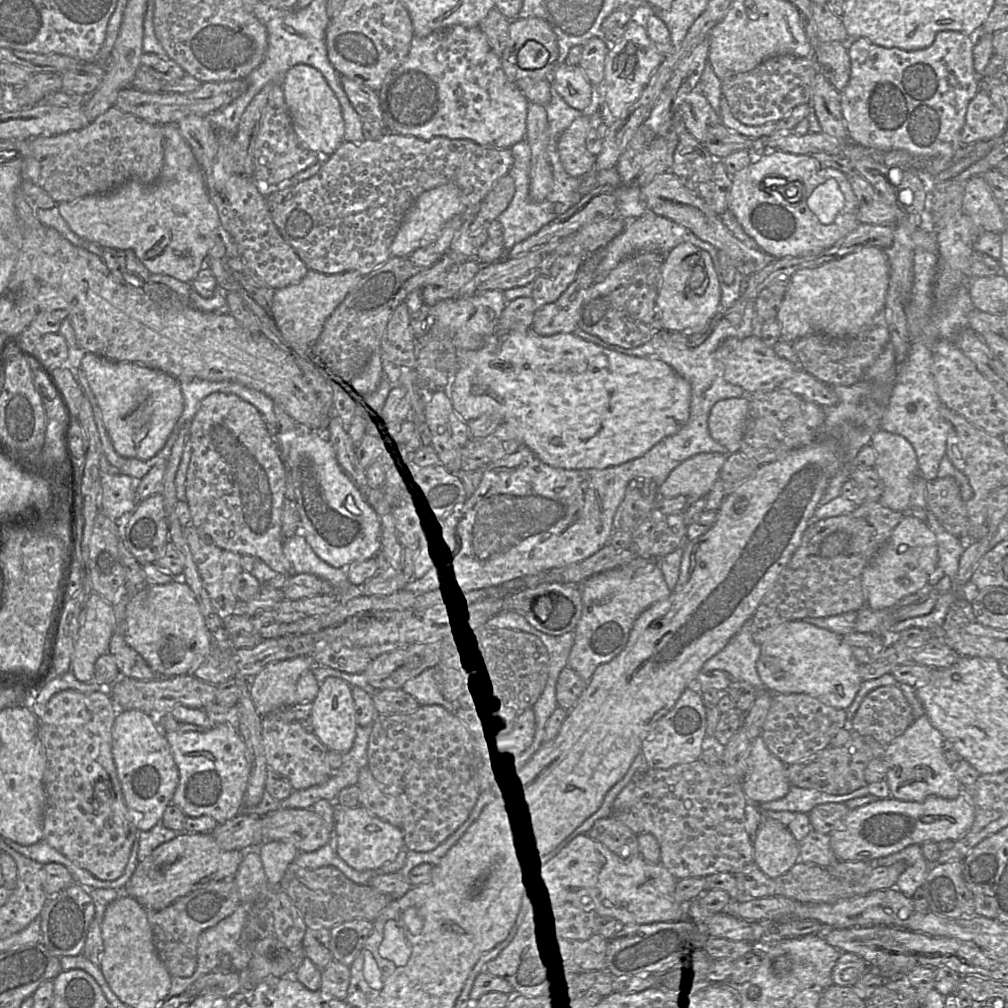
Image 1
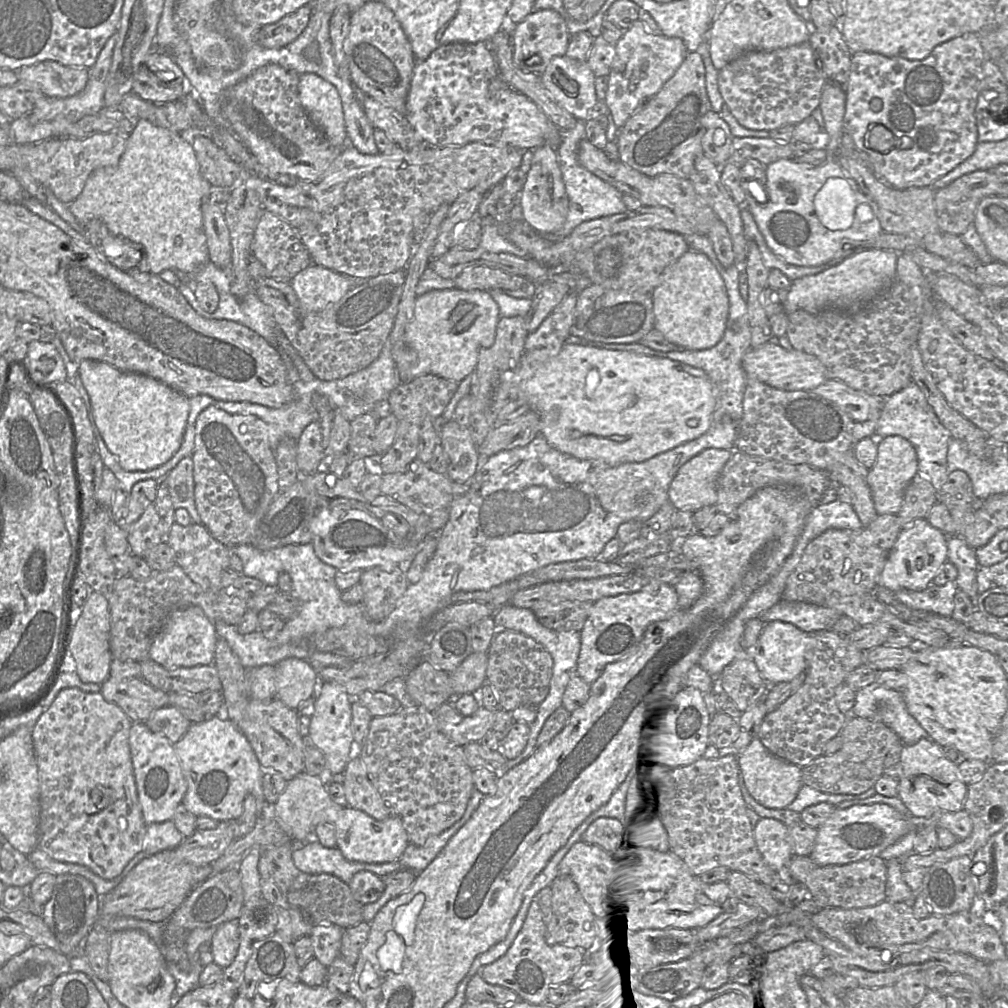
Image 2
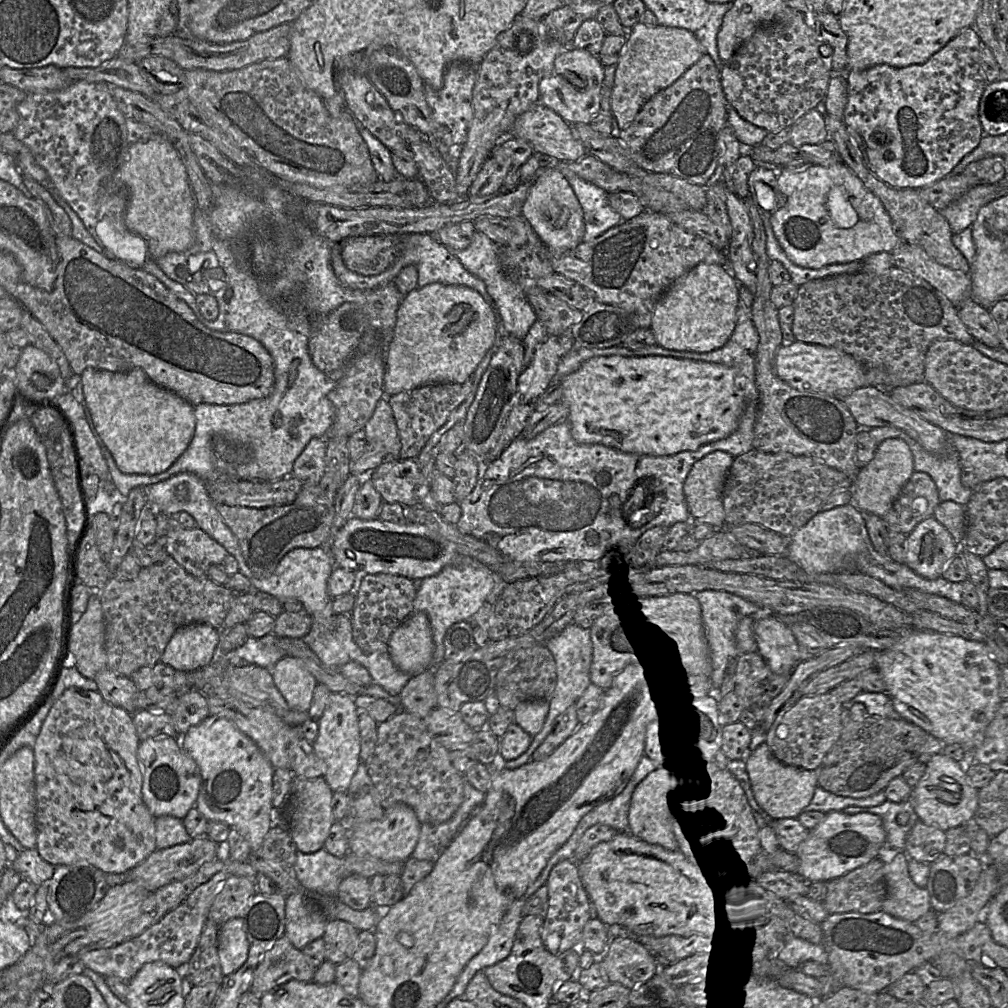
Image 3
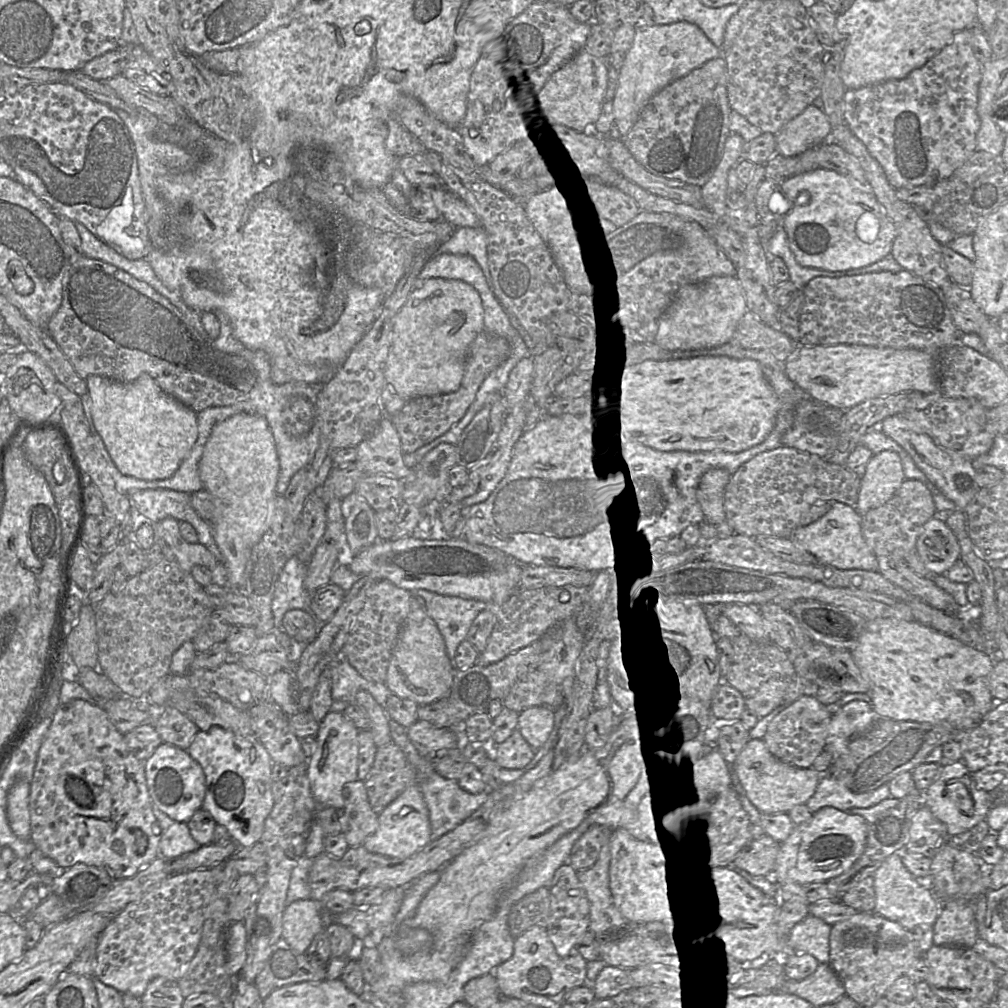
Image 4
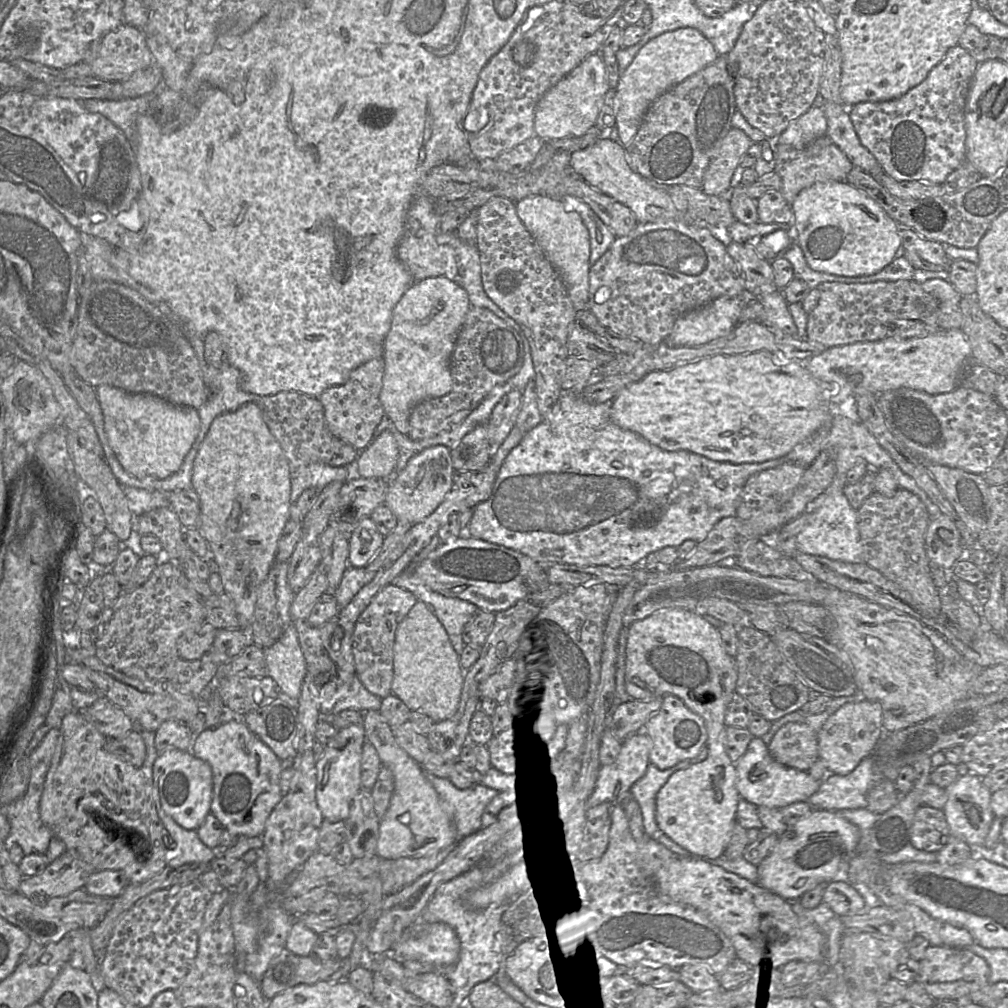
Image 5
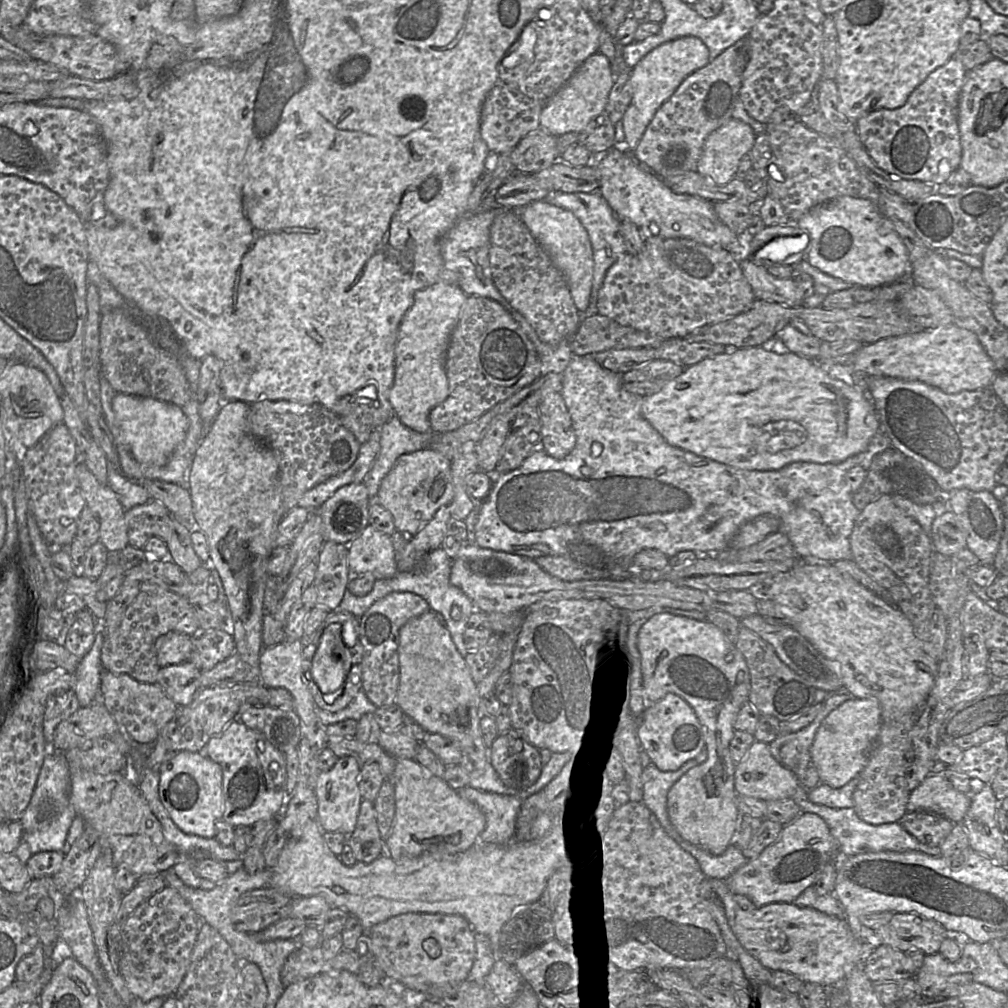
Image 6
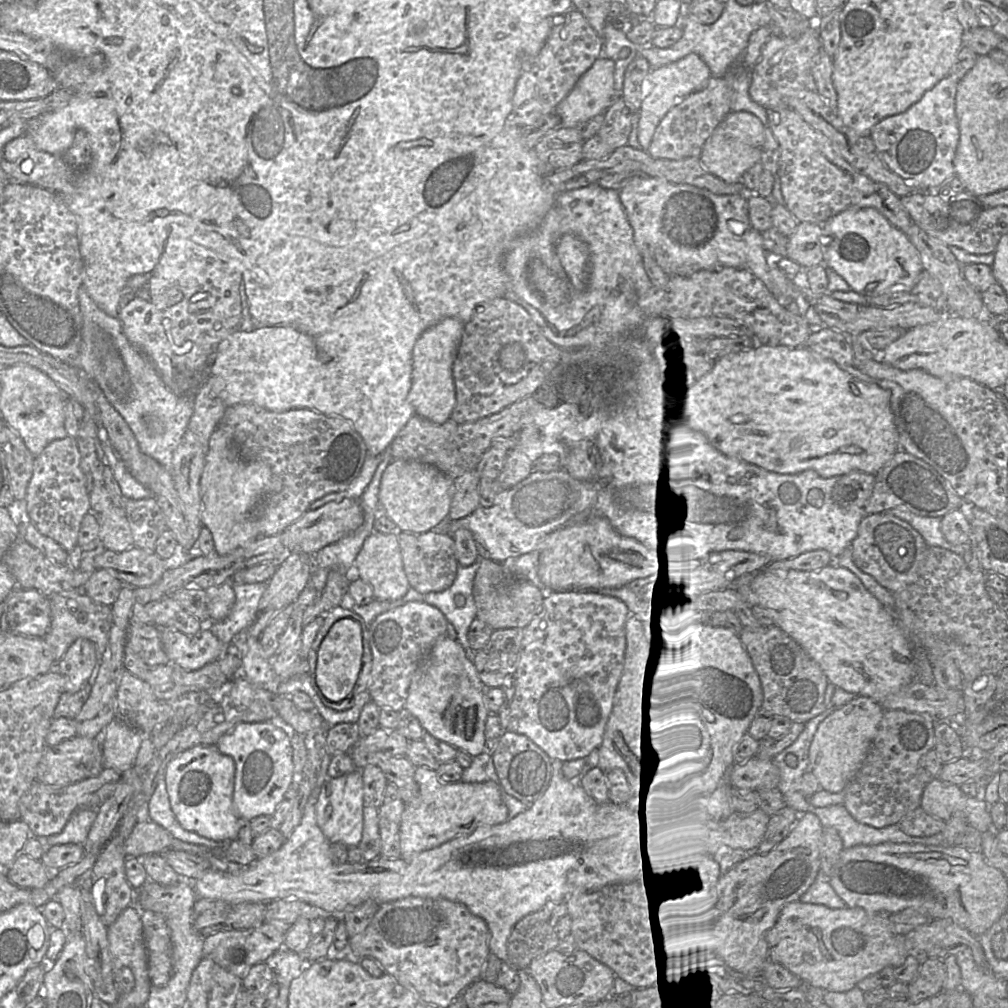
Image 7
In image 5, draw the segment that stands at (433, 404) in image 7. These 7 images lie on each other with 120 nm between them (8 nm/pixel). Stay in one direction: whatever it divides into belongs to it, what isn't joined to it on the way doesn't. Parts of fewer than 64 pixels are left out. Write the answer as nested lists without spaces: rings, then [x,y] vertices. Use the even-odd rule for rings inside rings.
[[[444,276],[414,282],[395,305],[384,340],[384,374],[379,399],[385,414],[402,434],[409,432],[409,416],[417,403],[451,391],[450,359],[470,307],[467,291]]]

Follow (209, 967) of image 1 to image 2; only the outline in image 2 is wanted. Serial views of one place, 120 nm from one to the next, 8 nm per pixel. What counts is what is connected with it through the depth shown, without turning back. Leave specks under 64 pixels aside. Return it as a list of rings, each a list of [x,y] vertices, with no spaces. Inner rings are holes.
[[[122,917],[110,919],[106,930],[109,932],[139,930],[147,934],[157,944],[167,961],[169,971],[176,982],[174,1001],[177,1001],[199,985],[199,978],[204,970],[204,966],[200,962],[200,947],[203,944],[212,944],[217,927],[196,928],[189,932],[178,925],[168,924],[166,921],[151,922],[131,917]]]

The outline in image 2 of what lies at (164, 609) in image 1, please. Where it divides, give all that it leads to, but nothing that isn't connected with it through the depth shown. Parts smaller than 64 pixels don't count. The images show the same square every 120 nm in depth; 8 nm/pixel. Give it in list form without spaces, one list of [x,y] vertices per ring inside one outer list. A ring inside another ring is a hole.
[[[198,606],[172,611],[154,637],[149,650],[151,660],[166,669],[214,665],[218,635],[214,624]]]

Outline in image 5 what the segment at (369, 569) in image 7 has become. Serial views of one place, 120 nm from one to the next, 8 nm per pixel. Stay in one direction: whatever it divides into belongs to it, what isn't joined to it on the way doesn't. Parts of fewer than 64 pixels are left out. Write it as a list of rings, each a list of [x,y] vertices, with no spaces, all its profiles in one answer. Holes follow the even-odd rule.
[[[370,517],[363,518],[347,537],[349,543],[348,563],[356,568],[365,567],[384,541],[384,536],[377,530]]]

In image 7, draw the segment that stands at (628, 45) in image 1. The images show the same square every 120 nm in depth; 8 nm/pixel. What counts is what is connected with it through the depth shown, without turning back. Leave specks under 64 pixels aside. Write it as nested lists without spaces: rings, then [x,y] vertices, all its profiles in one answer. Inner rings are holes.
[[[694,53],[676,62],[649,71],[642,83],[642,101],[638,111],[638,142],[641,150],[647,151],[655,129],[667,112],[688,95],[703,90],[710,77],[709,67]]]

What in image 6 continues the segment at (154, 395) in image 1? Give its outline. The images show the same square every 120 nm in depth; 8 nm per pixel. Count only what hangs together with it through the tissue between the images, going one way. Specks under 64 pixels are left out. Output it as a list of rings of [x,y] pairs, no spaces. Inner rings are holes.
[[[117,392],[112,400],[112,407],[130,451],[138,462],[157,466],[166,464],[187,435],[189,420],[182,407],[177,404]]]

